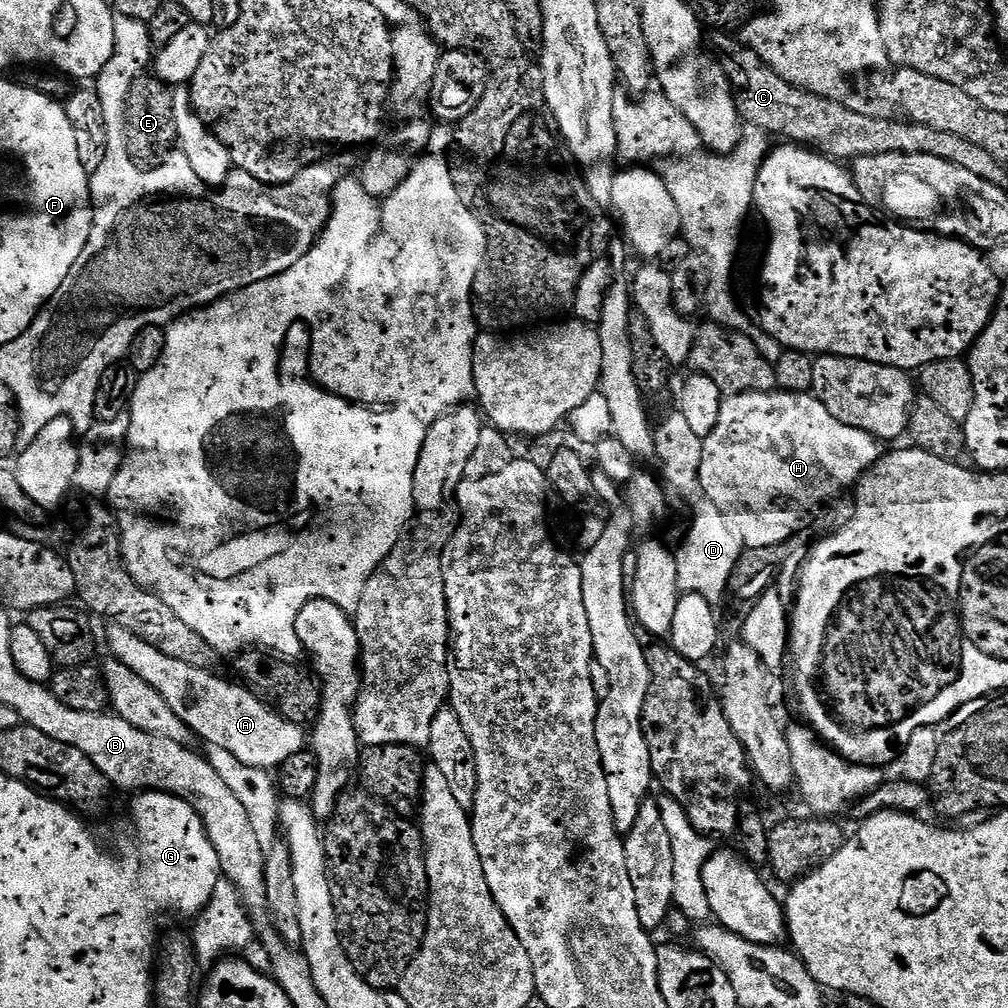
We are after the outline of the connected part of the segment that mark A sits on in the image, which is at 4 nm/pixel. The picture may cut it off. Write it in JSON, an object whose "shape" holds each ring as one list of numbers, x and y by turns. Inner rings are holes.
{"shape":[[109,627,108,648,115,659,121,660,138,678,143,678,170,702,170,706,189,728,191,733,201,736,212,748,230,750,238,762,251,768,276,770,290,754,305,751,306,732,301,725,291,724,267,704,263,704,243,684,219,680,215,671,170,658,162,650,154,650,150,642,138,638,128,628]]}

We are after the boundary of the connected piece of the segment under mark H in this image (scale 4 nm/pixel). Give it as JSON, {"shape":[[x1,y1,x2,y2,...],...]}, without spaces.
{"shape":[[779,390,774,392,743,392,737,396,727,397,718,414,718,426,714,426,711,434,703,437,703,442,700,472,702,487,706,490,707,497,725,516,727,524,744,544,745,549,778,546,790,539,791,536,795,536,797,532,801,531,803,524,800,523,803,522,804,515,811,508,816,508,819,504,824,504,827,500,842,495,847,488,848,491,855,489,861,478,880,461,882,455,881,441,877,440,875,436,871,436,866,430,846,426,846,422,838,422,838,418,834,418,834,414,830,414,830,410,826,410,826,406,815,394]]}

